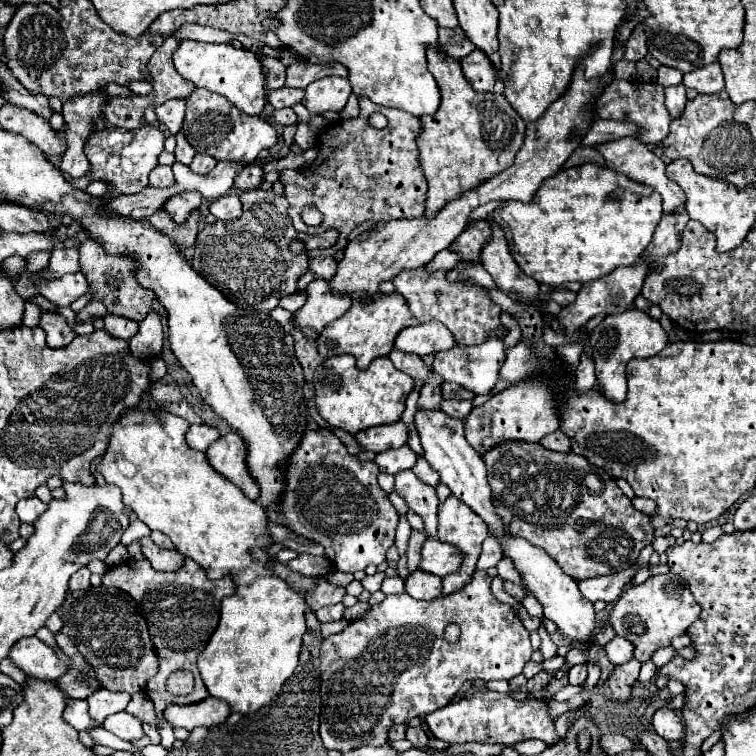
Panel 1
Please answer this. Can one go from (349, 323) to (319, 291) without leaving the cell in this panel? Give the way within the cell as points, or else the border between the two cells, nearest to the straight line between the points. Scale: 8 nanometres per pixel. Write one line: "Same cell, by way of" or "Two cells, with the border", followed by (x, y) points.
Two cells, with the border (319, 335), (321, 335), (327, 325), (342, 317), (351, 308), (352, 296)

